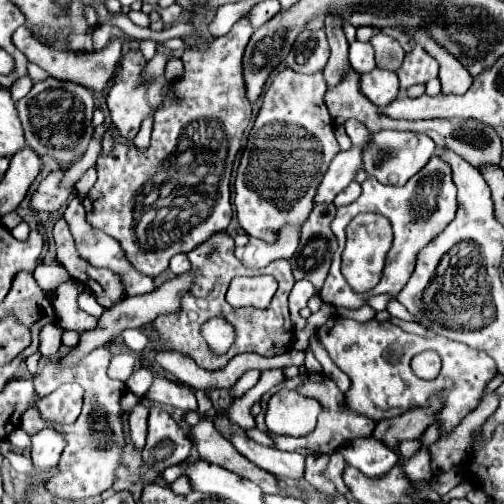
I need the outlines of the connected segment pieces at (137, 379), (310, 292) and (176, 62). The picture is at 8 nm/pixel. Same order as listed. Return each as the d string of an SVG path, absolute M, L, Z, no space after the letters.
M143 367L137 369L137 371L133 371L133 375L127 379L129 391L133 391L139 397L143 397L147 393L147 389L151 387L151 383L153 383L153 373L145 371Z
M295 281L295 287L289 295L289 311L291 315L297 315L307 301L315 295L315 289L309 281Z
M171 57L165 67L167 79L181 79L183 77L183 61L179 57Z

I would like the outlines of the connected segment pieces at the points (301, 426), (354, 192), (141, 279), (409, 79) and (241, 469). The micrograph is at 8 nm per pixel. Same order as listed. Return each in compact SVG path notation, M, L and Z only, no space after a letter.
M281 389L267 405L267 429L277 435L307 435L316 426L321 411L315 399L302 396L296 390Z
M353 181L353 183L351 183L351 185L349 185L349 187L347 187L347 189L341 193L341 195L337 195L337 197L335 197L335 201L333 201L333 203L335 203L337 207L341 207L341 205L347 205L347 203L355 201L355 199L361 195L361 192L361 185Z
M75 197L65 213L63 213L63 219L67 221L69 229L71 229L71 235L75 239L75 247L79 251L79 257L83 257L83 261L87 261L89 265L95 265L95 267L105 267L105 269L111 269L119 279L123 279L123 287L125 287L125 295L145 295L145 293L151 293L155 289L153 285L153 279L147 277L147 275L141 275L125 257L121 245L113 239L113 237L107 237L107 233L91 227L91 223L87 221L87 213L85 213L85 207L81 203L79 197Z
M415 45L415 49L405 55L405 61L397 71L401 81L401 93L411 85L427 83L429 79L435 79L437 73L439 73L437 61L429 53L425 53L421 45Z
M201 421L195 427L191 427L189 437L193 447L199 451L201 459L221 465L227 471L233 471L239 477L257 483L263 489L263 493L281 493L277 487L277 479L271 473L253 465L247 457L243 457L225 437L221 437L221 433L211 421Z

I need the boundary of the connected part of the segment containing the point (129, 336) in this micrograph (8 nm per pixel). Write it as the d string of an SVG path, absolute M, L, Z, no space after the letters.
M129 329L129 331L125 331L121 337L123 337L123 343L125 343L131 351L143 353L143 349L145 349L145 345L147 345L147 337L141 333L141 329Z

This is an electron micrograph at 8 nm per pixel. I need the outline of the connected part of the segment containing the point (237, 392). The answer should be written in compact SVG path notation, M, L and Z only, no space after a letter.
M251 369L251 371L247 371L233 387L231 387L231 393L233 393L233 397L235 399L239 399L239 397L243 397L255 383L257 383L257 379L259 379L259 375L261 375L261 371L257 371L257 369Z

